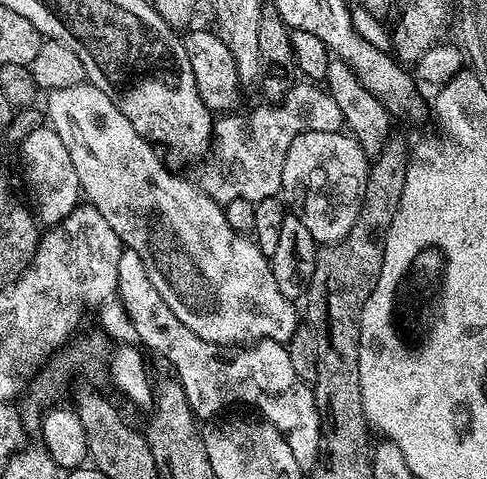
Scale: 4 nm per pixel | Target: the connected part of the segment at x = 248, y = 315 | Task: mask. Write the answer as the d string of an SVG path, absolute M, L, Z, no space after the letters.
M88 80L71 88L48 91L47 98L48 125L70 150L71 161L81 181L82 195L88 205L103 212L122 243L128 249L139 252L151 282L159 296L163 296L167 308L171 308L171 312L175 312L175 316L179 316L179 320L183 320L195 336L218 348L241 348L266 340L288 343L299 325L298 307L297 310L293 307L290 295L281 289L274 263L266 258L249 234L240 234L227 222L222 203L201 191L196 181L189 179L188 182L172 174L177 172L170 169L163 158L161 163L154 143L139 136L139 132L131 128L131 120L127 120L127 116L111 104L111 96L99 92L99 88L92 86Z

